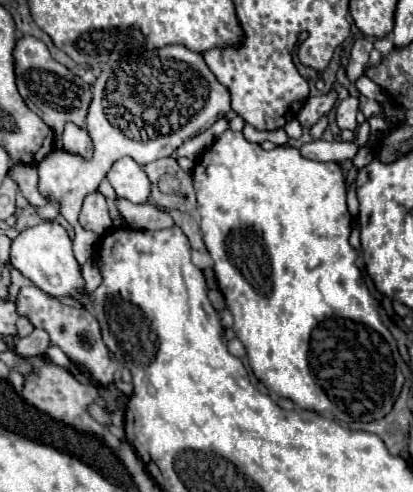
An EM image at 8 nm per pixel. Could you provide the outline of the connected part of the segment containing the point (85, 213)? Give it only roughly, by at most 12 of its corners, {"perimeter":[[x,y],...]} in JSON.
{"perimeter":[[101,193],[83,199],[79,223],[103,235],[113,227]]}

